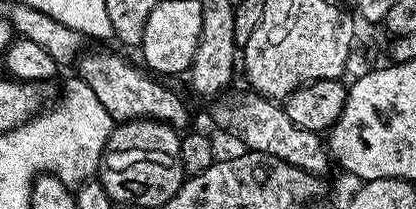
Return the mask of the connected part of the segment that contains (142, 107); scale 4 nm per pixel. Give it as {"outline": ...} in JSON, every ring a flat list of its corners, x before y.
{"outline":[[88,50,79,57,76,63,77,77,84,84,88,84,88,88,92,88,96,100,104,104,108,116,112,116,115,123,153,120,165,122,166,125,175,128,182,128,182,125,189,120,190,114,186,111,186,106,179,96,160,84,161,81,145,69,140,70,110,50]]}

